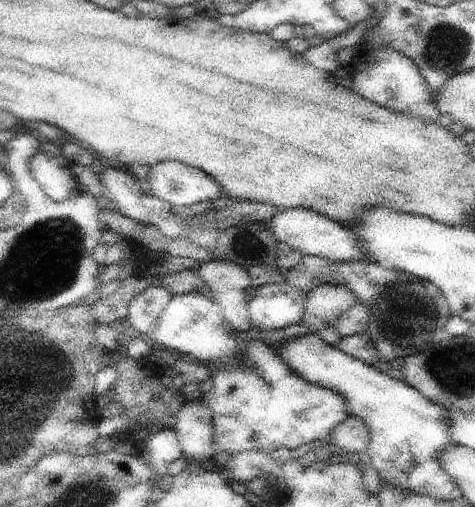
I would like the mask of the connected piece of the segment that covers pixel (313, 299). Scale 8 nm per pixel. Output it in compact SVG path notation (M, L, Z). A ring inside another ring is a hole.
M317 285L307 295L304 315L299 324L317 333L325 328L335 328L339 317L357 301L356 296L344 286Z

